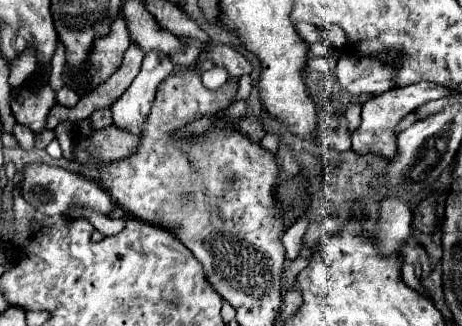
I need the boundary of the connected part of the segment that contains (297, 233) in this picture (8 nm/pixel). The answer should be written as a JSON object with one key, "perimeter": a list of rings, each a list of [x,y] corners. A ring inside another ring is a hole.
{"perimeter":[[[301,216],[297,218],[297,222],[285,232],[283,236],[283,246],[287,250],[287,258],[293,260],[299,256],[299,250],[301,250],[301,238],[303,234],[307,232],[307,226],[309,226],[309,218],[307,216]]]}

